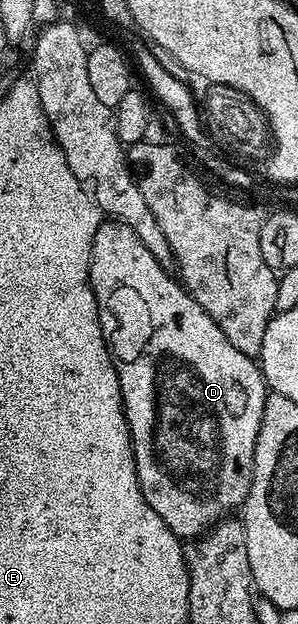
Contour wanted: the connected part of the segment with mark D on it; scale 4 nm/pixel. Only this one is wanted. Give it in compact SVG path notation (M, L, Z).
M103 221L96 229L96 237L92 241L92 253L90 254L90 284L94 290L94 296L98 302L98 320L102 326L102 332L106 334L106 346L110 348L110 356L114 359L114 367L118 370L118 380L120 381L120 393L122 394L122 404L124 405L124 413L128 421L128 429L130 430L130 440L132 441L132 453L136 461L136 477L140 481L140 489L144 493L144 501L148 501L148 505L152 509L156 509L156 513L160 513L160 521L164 521L164 525L168 525L168 529L172 529L172 533L178 536L182 541L193 541L200 535L205 535L214 524L221 522L231 513L237 512L245 503L248 497L248 489L252 485L252 469L254 468L254 454L256 453L256 437L260 433L260 425L264 417L264 405L268 388L266 379L262 375L262 368L251 356L240 353L240 349L236 349L236 345L232 345L232 341L228 341L228 337L224 337L224 333L220 333L220 325L216 325L216 321L212 321L212 317L208 317L208 313L204 313L204 309L198 304L194 298L190 296L189 291L182 286L181 282L167 268L160 265L160 261L156 261L156 257L152 257L152 253L148 253L148 249L144 249L144 241L140 241L140 237L136 237L136 233L132 233L132 229L128 229L128 225L117 221Z

